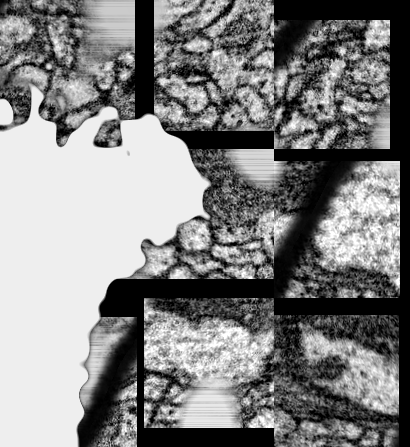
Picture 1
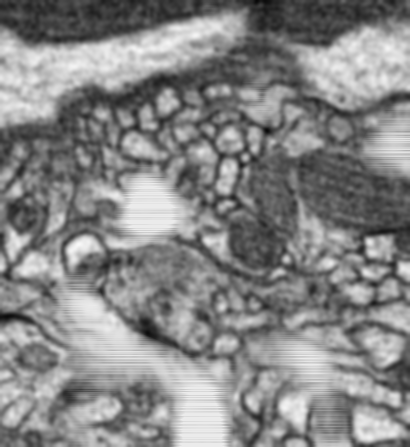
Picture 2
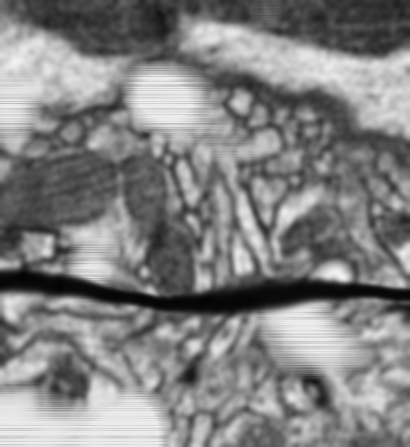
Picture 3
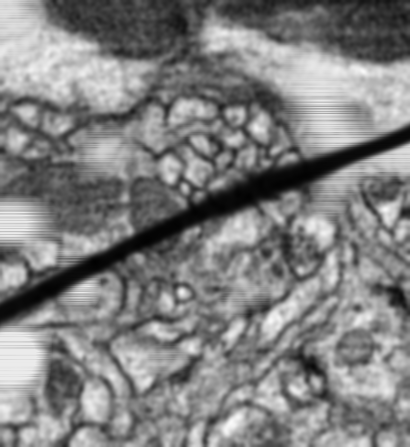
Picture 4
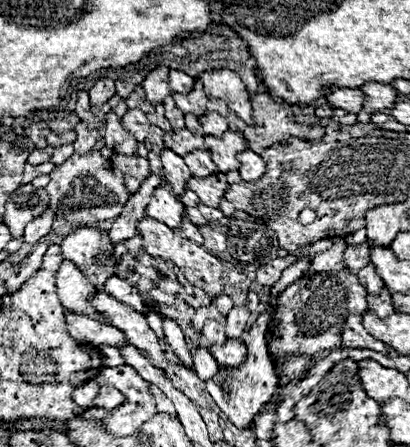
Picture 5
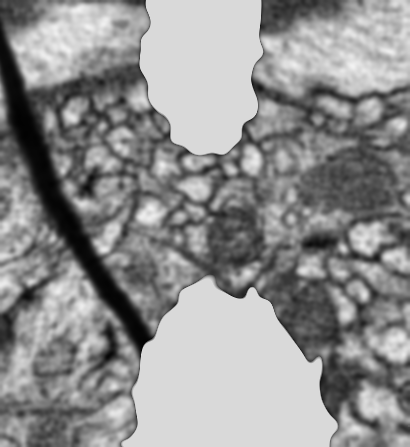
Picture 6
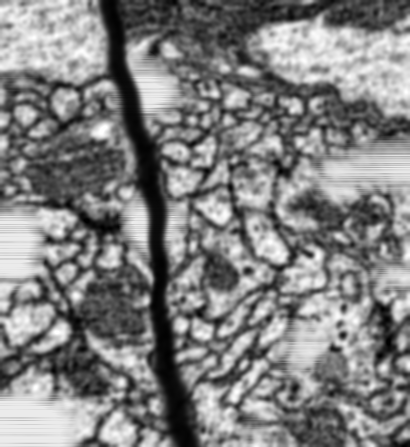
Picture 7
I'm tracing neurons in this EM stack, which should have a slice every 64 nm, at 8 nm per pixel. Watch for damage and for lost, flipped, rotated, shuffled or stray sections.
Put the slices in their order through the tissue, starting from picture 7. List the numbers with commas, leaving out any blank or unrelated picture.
7, 6, 5, 4, 3, 2, 1

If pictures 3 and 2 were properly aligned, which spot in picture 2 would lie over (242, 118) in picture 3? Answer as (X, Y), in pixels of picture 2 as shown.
(163, 120)

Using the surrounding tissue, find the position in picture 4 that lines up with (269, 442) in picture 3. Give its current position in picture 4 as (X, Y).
(272, 435)

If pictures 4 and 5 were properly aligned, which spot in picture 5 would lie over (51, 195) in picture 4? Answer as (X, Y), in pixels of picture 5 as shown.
(378, 163)

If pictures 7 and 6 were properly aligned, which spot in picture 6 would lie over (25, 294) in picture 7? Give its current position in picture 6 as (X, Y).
(397, 314)

